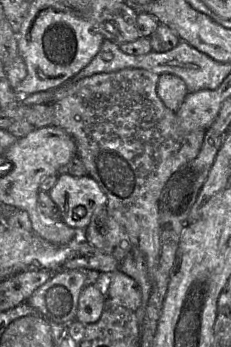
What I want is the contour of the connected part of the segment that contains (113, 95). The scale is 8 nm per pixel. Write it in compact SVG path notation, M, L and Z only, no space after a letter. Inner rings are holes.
M127 68L111 73L98 73L77 81L72 85L65 96L50 104L54 114L53 126L61 128L74 139L77 148L77 157L86 167L89 176L99 184L101 189L107 195L108 213L124 228L129 236L131 245L140 249L144 254L151 282L153 281L158 268L161 254L159 199L162 190L170 177L177 170L197 156L206 134L206 130L204 129L192 132L183 132L181 130L175 112L168 109L157 94L158 79L159 75L137 68Z

